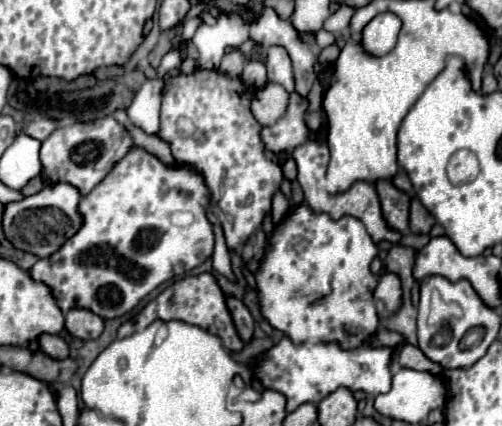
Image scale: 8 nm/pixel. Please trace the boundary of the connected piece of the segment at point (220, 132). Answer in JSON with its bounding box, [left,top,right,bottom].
[159,70,283,250]

